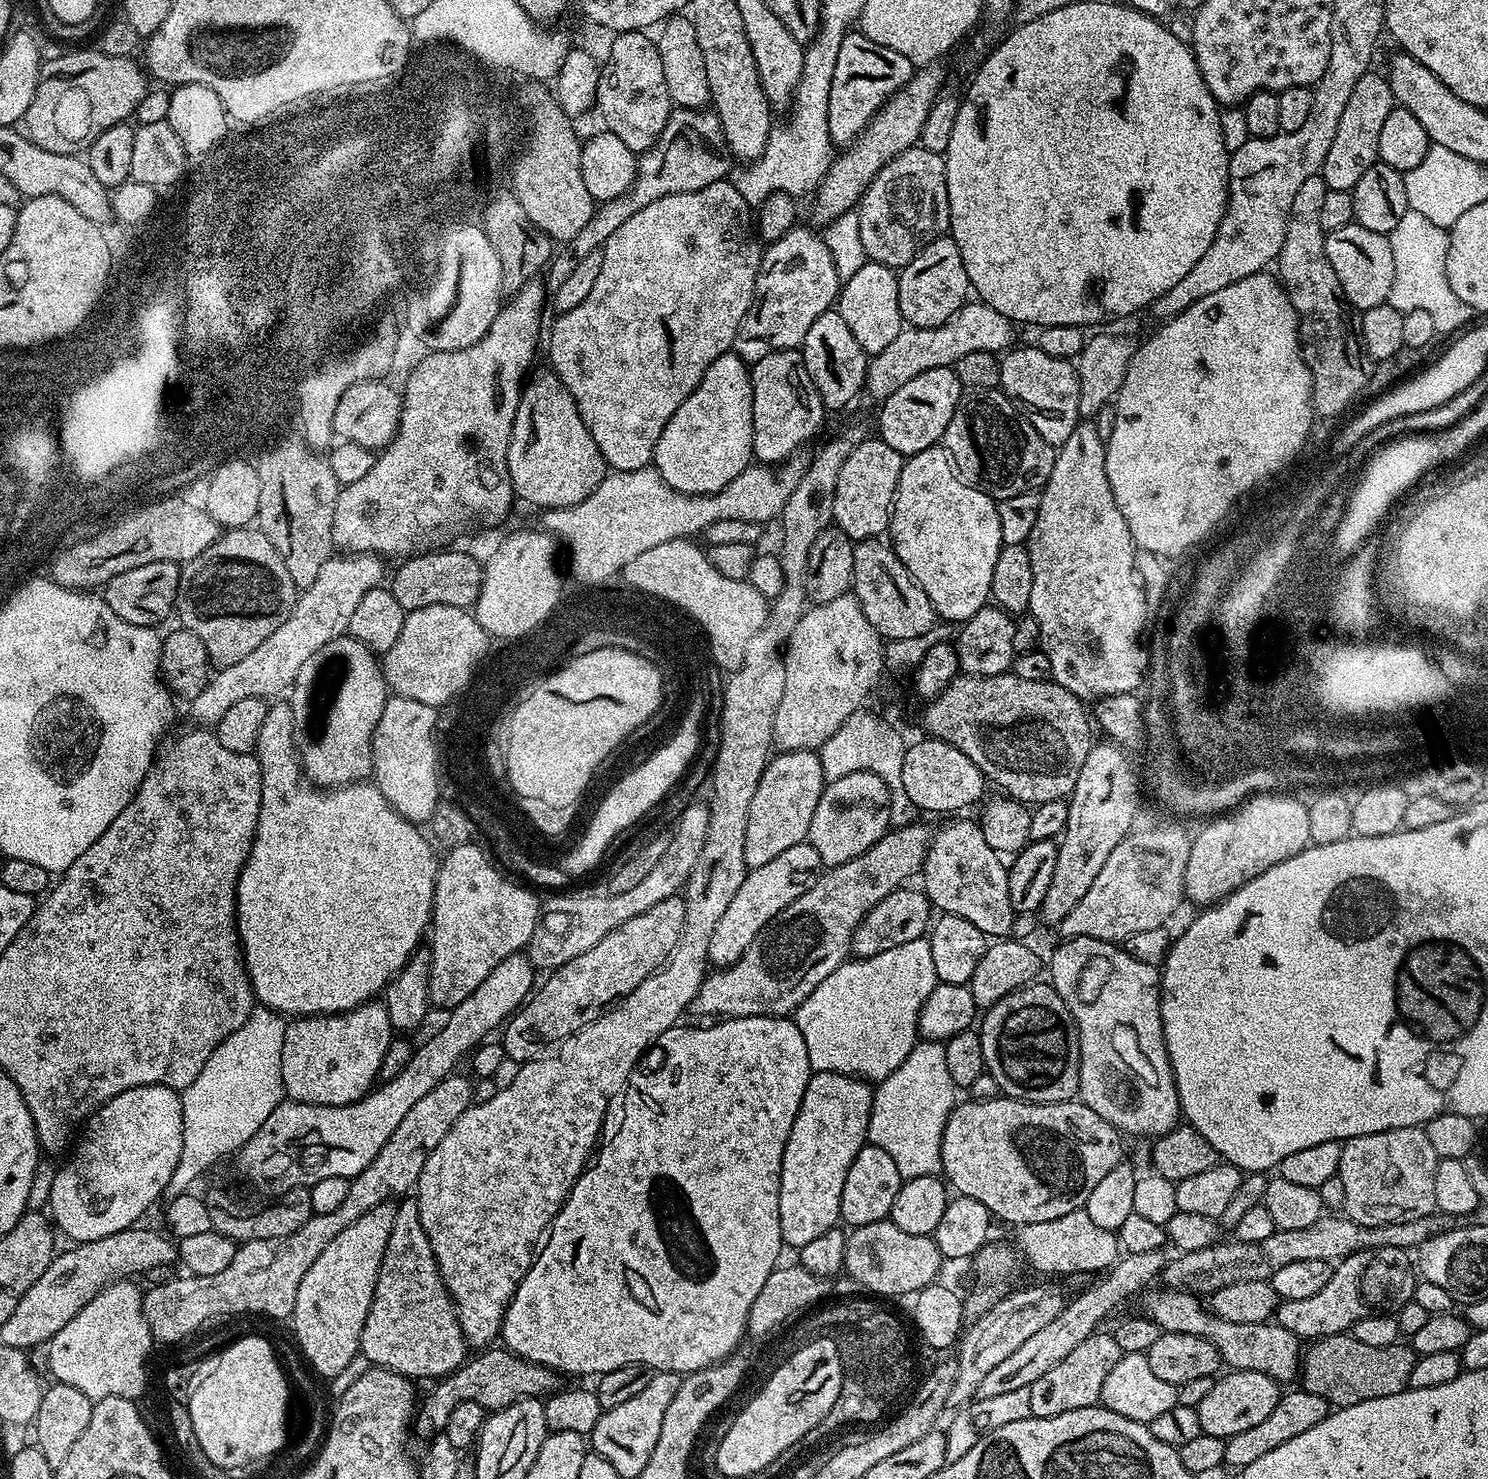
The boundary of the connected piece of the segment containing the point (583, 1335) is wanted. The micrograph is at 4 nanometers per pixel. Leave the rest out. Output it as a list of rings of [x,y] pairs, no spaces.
[[[733,1016],[709,1024],[712,1024],[709,1028],[683,1028],[683,1026],[677,1026],[666,1030],[654,1041],[652,1047],[641,1056],[639,1064],[632,1069],[628,1076],[628,1083],[622,1093],[624,1117],[621,1118],[620,1125],[616,1128],[616,1133],[608,1141],[605,1139],[599,1145],[594,1159],[585,1167],[584,1171],[580,1173],[580,1176],[574,1182],[574,1186],[564,1199],[564,1204],[560,1208],[559,1214],[552,1220],[552,1226],[546,1233],[546,1239],[543,1241],[542,1247],[535,1253],[530,1270],[522,1278],[522,1282],[506,1310],[504,1324],[500,1327],[500,1336],[502,1337],[503,1347],[516,1356],[520,1356],[524,1360],[529,1360],[535,1364],[546,1366],[557,1374],[569,1372],[572,1376],[598,1378],[604,1372],[618,1370],[618,1366],[626,1366],[627,1364],[645,1364],[647,1368],[651,1368],[656,1372],[687,1374],[729,1359],[735,1353],[732,1351],[739,1346],[740,1339],[746,1336],[750,1306],[754,1306],[754,1298],[758,1298],[758,1293],[762,1290],[762,1285],[765,1284],[766,1278],[770,1278],[772,1271],[781,1263],[780,1248],[782,1249],[784,1239],[782,1238],[780,1219],[778,1218],[778,1198],[780,1197],[782,1154],[786,1150],[786,1142],[790,1138],[790,1130],[794,1126],[794,1118],[798,1118],[798,1106],[802,1106],[802,1094],[806,1094],[806,1086],[814,1073],[810,1066],[810,1054],[806,1054],[806,1042],[802,1042],[802,1030],[798,1030],[795,1019],[782,1016]]]

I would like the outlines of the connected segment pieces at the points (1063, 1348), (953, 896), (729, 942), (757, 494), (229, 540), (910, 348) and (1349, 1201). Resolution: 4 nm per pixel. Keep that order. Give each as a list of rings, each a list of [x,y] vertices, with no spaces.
[[[1150,1250],[1146,1254],[1124,1254],[1120,1259],[1099,1277],[1100,1281],[1094,1283],[1085,1292],[1080,1292],[1076,1297],[1069,1299],[1065,1303],[1063,1310],[1042,1330],[1035,1332],[1027,1342],[1022,1342],[1014,1354],[1009,1354],[982,1382],[978,1382],[978,1390],[975,1399],[994,1398],[997,1394],[1006,1394],[1009,1390],[1022,1390],[1030,1387],[1046,1370],[1050,1370],[1057,1362],[1062,1362],[1066,1354],[1072,1353],[1086,1338],[1090,1338],[1101,1327],[1100,1324],[1116,1307],[1126,1298],[1141,1293],[1149,1287],[1152,1279],[1159,1277],[1163,1273],[1165,1264],[1170,1256],[1164,1250]]]
[[[956,820],[948,824],[940,833],[933,835],[928,842],[928,853],[924,859],[922,877],[924,884],[922,890],[928,895],[933,909],[941,913],[966,918],[966,922],[974,922],[978,930],[984,932],[988,938],[1004,938],[1009,935],[1011,924],[1014,922],[1017,913],[1012,910],[1012,903],[1008,894],[1008,868],[1002,861],[1001,853],[995,852],[986,842],[979,823],[972,820]]]
[[[805,842],[798,846],[790,846],[790,850],[785,850],[784,853],[778,854],[778,858],[766,862],[766,866],[751,869],[742,886],[738,886],[738,894],[734,894],[730,906],[726,906],[722,919],[718,921],[718,926],[710,937],[709,961],[716,968],[726,968],[738,962],[746,946],[750,946],[750,942],[758,938],[760,931],[779,912],[786,910],[786,906],[794,902],[794,898],[802,898],[802,894],[806,894],[806,890],[810,890],[810,886],[816,884],[817,878],[825,868],[814,846]]]
[[[796,458],[781,463],[778,470],[772,466],[749,466],[730,482],[722,490],[709,496],[691,496],[685,492],[679,492],[666,483],[657,474],[655,467],[649,466],[642,470],[630,470],[629,472],[609,471],[604,480],[582,502],[578,502],[569,508],[550,508],[543,513],[543,530],[554,531],[564,536],[569,544],[572,544],[572,553],[575,557],[575,568],[577,576],[583,580],[602,580],[608,573],[616,571],[620,564],[624,564],[631,556],[643,550],[651,548],[653,544],[659,544],[661,540],[682,540],[692,538],[703,533],[714,522],[722,522],[722,518],[738,518],[746,522],[767,525],[767,520],[775,521],[782,514],[794,486],[802,478],[805,465],[799,464]]]
[[[256,526],[230,528],[221,534],[210,547],[202,550],[202,554],[198,554],[198,558],[188,561],[181,567],[180,585],[178,586],[174,612],[177,617],[180,615],[179,623],[183,627],[190,629],[194,634],[198,634],[198,638],[202,638],[202,646],[206,646],[209,665],[213,669],[219,670],[226,666],[234,666],[234,662],[242,662],[242,658],[246,658],[246,654],[251,654],[261,642],[266,642],[266,638],[270,638],[270,634],[274,634],[274,630],[278,630],[278,626],[282,626],[282,622],[286,622],[286,618],[290,618],[290,614],[296,605],[297,595],[298,589],[294,578],[290,578],[290,570],[286,570],[286,562],[278,554],[278,550],[272,545],[270,538],[266,538],[266,534]]]
[[[983,302],[965,303],[948,321],[937,328],[914,328],[905,326],[900,329],[898,338],[886,346],[868,362],[868,373],[864,379],[864,392],[875,402],[882,402],[894,394],[901,386],[906,386],[910,378],[918,378],[922,370],[931,368],[951,368],[966,354],[971,352],[1003,353],[1013,347],[1012,331],[1014,325],[998,310]]]
[[[1423,1127],[1395,1128],[1382,1130],[1378,1134],[1362,1134],[1343,1141],[1342,1158],[1338,1175],[1342,1178],[1342,1187],[1346,1189],[1343,1215],[1362,1226],[1383,1226],[1410,1222],[1423,1216],[1431,1216],[1437,1211],[1434,1200],[1434,1174],[1438,1170],[1438,1157],[1430,1138],[1426,1138]]]

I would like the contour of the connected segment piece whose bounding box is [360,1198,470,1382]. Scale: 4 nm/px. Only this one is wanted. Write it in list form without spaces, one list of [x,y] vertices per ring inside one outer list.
[[[404,1198],[396,1204],[394,1230],[390,1230],[370,1314],[366,1314],[366,1326],[362,1326],[360,1352],[369,1365],[389,1368],[416,1382],[431,1376],[448,1376],[469,1355],[470,1345],[464,1338],[452,1296],[444,1285],[430,1238],[426,1238],[420,1225],[415,1198]]]

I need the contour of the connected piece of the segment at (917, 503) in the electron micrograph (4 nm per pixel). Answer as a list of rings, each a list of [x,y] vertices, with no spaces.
[[[943,447],[927,448],[905,459],[892,507],[890,547],[926,590],[941,621],[969,620],[989,603],[994,562],[1004,544],[996,506],[988,493],[961,478]]]

